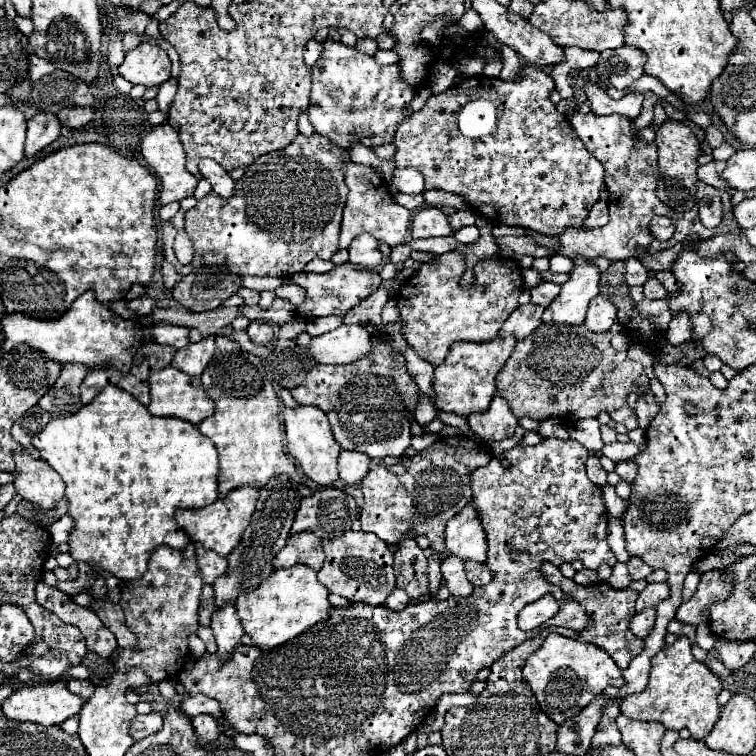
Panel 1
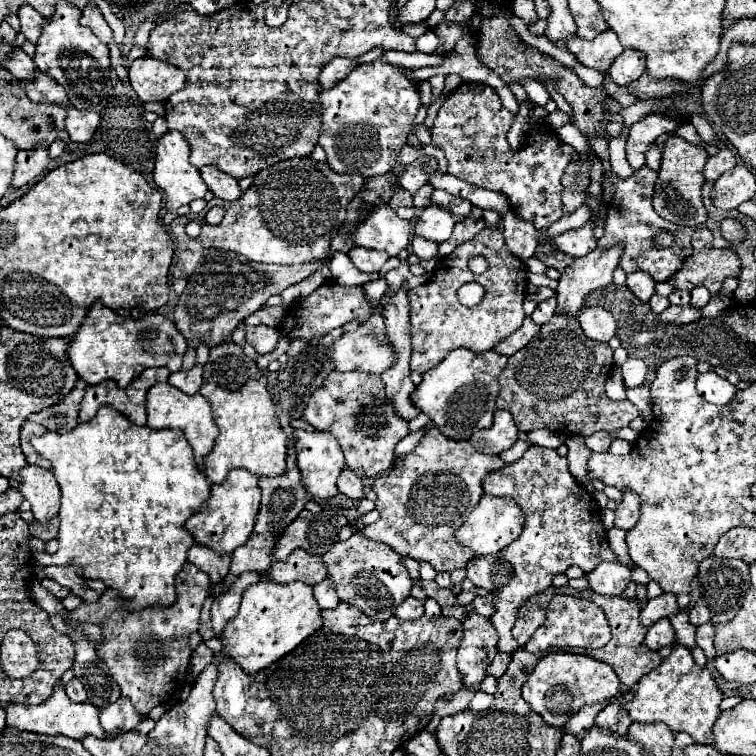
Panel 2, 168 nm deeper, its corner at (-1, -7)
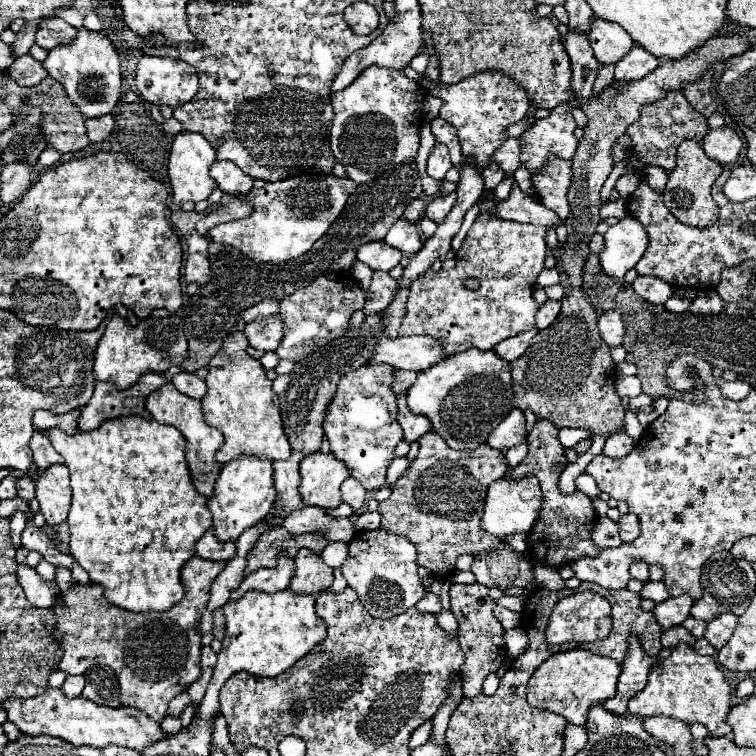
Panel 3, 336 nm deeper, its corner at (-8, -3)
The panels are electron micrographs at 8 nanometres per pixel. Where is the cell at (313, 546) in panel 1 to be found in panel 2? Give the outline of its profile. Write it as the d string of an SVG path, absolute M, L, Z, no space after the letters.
M296 549L288 561L276 563L270 569L270 577L276 583L292 583L302 581L308 585L316 585L328 577L326 567L318 555L312 555L304 549Z

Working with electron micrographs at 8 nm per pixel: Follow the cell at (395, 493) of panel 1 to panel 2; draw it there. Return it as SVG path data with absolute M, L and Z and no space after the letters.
M432 427L424 437L418 441L412 453L408 453L400 463L394 463L388 473L382 473L376 477L372 489L376 491L376 509L380 513L380 519L366 529L362 529L362 535L382 541L396 549L396 553L412 557L416 561L426 561L434 567L436 573L440 571L454 571L458 567L466 567L468 561L474 557L472 549L460 545L456 541L456 529L466 521L470 511L476 507L476 503L482 497L482 479L492 473L500 471L504 467L504 461L498 455L482 455L478 453L470 441L448 441L442 433L438 433L436 427Z

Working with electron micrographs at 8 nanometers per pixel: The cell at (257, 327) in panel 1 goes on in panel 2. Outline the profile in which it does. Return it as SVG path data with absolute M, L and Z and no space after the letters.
M258 325L258 327L246 327L246 343L250 343L256 353L264 355L274 351L276 343L278 343L278 331L274 327L266 327L266 325Z

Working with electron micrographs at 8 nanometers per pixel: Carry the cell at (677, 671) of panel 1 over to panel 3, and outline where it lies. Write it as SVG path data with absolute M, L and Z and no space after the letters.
M679 643L673 653L659 661L651 673L645 689L629 701L629 713L639 717L665 715L679 719L683 723L703 723L709 729L709 735L723 737L731 733L731 727L725 723L725 717L731 709L731 687L713 657L697 655L687 643Z

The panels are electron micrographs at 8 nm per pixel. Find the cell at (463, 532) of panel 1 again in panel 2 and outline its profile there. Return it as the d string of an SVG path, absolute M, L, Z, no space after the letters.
M482 495L480 503L476 505L476 509L468 515L466 523L456 531L456 539L474 549L476 555L490 555L490 553L498 553L502 551L506 545L510 545L524 527L524 513L522 509L516 505L514 499L510 497L492 497L492 495Z

